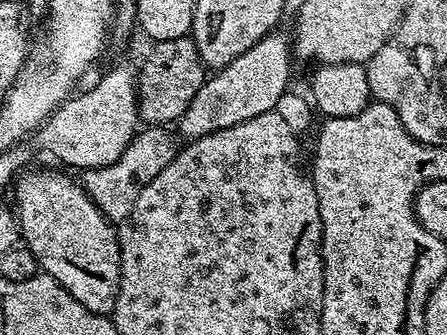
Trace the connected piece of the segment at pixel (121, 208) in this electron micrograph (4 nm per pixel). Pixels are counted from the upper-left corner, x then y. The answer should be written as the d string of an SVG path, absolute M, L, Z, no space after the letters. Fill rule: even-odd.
M146 126L134 134L127 149L111 165L91 167L84 172L83 186L93 203L110 221L124 221L131 209L135 209L135 200L143 185L147 185L177 155L178 140L173 140L174 132L168 126ZM171 131L171 132L169 132Z

